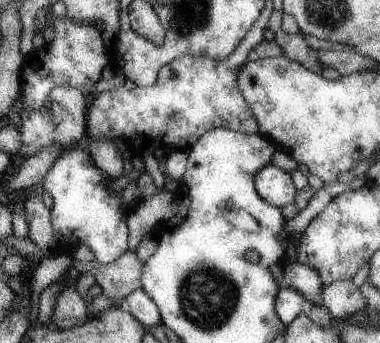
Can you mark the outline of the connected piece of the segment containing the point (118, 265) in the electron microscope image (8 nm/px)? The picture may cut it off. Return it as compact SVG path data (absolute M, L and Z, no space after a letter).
M128 250L115 261L104 264L98 261L80 261L73 256L70 258L72 270L79 275L90 273L95 276L103 294L117 302L114 305L116 307L120 306L122 298L142 286L141 272L145 262L140 260L136 251Z

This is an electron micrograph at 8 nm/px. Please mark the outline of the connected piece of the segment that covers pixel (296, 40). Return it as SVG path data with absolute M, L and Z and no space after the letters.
M284 31L275 32L273 41L282 49L286 58L302 64L312 72L320 74L323 64L318 60L318 50L312 49L302 32L288 34Z

